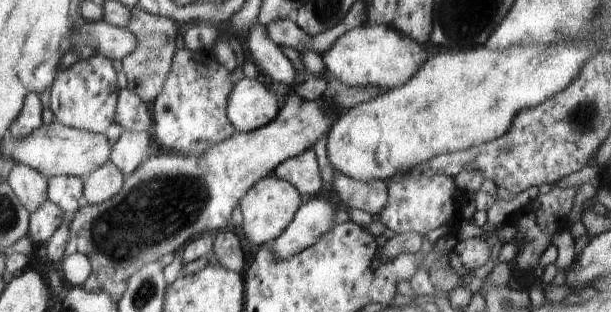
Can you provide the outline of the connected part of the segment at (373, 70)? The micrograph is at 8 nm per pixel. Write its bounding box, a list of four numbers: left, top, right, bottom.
[322,25,428,89]

